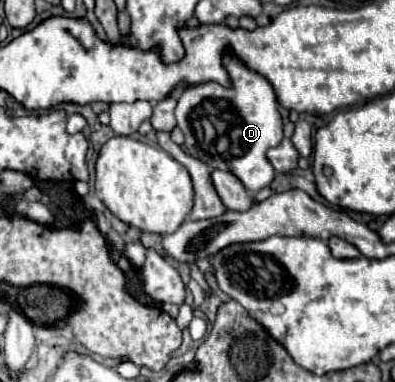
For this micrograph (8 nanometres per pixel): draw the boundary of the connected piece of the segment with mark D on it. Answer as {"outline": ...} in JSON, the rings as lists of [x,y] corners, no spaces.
{"outline":[[[230,50],[222,56],[224,68],[230,74],[230,88],[216,82],[202,82],[182,88],[176,106],[178,128],[186,136],[190,156],[202,160],[216,170],[232,172],[246,190],[258,192],[274,180],[274,168],[266,158],[266,150],[282,140],[282,116],[272,84],[258,72],[250,70]]]}

